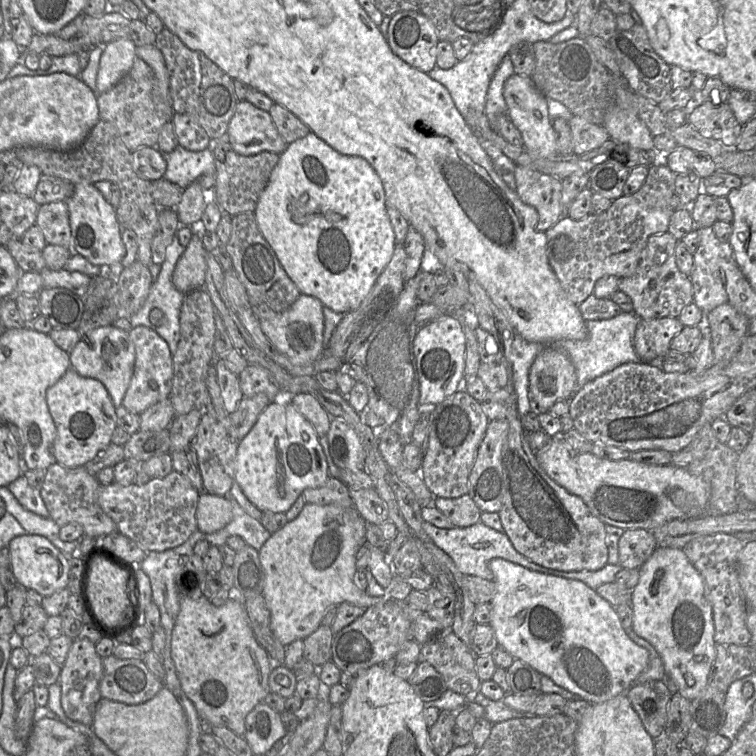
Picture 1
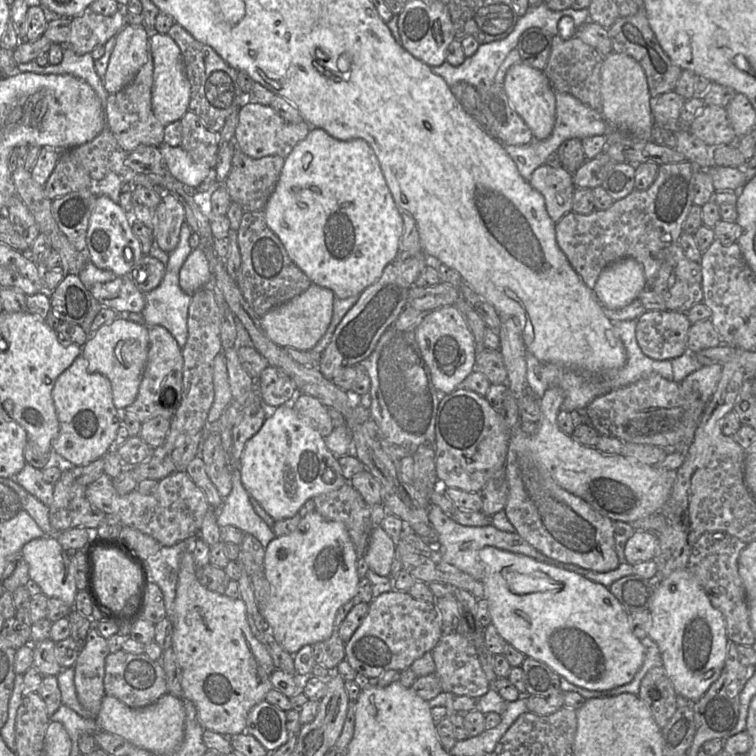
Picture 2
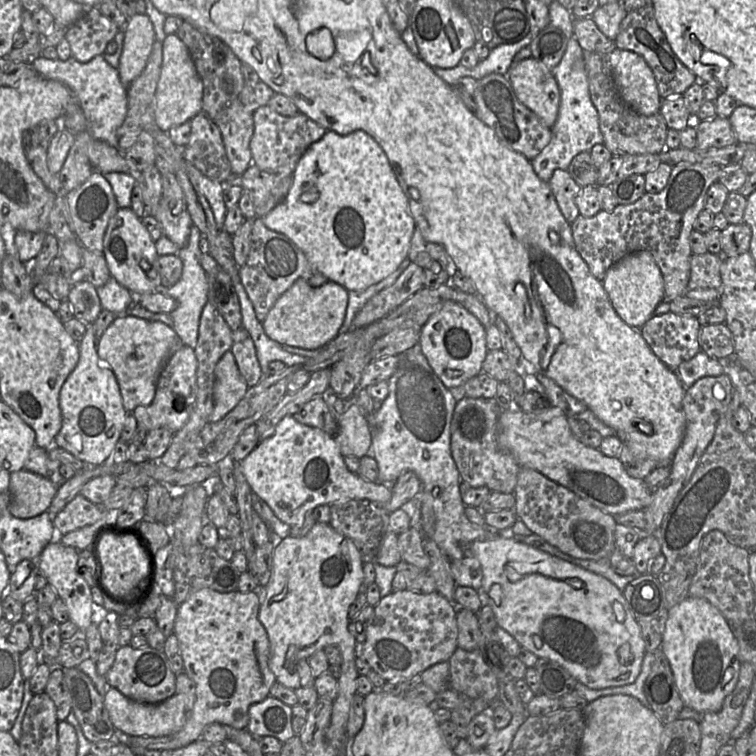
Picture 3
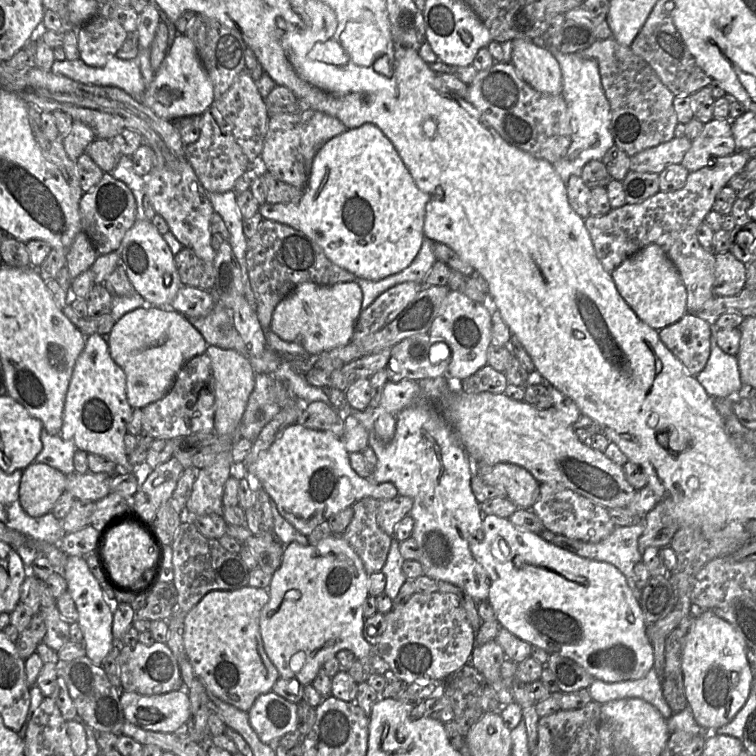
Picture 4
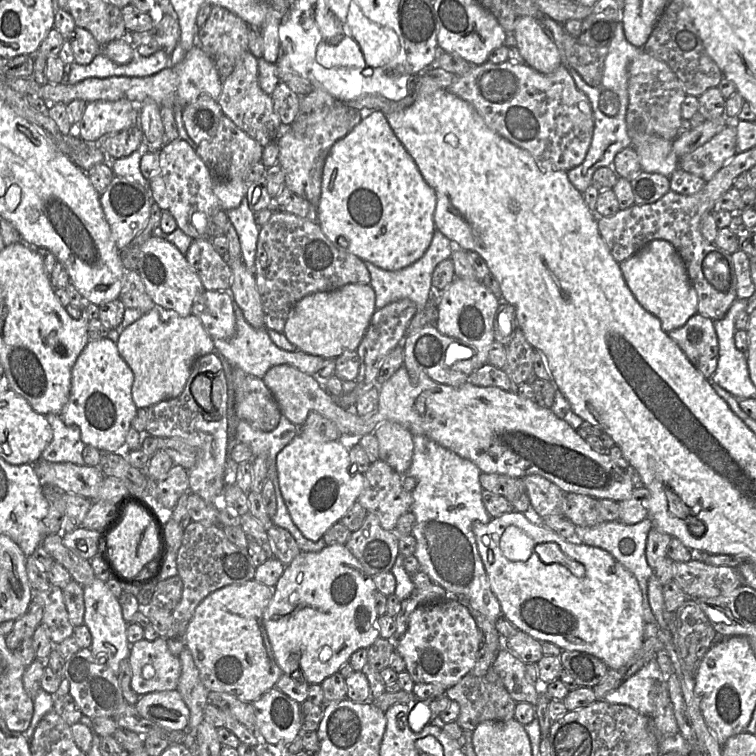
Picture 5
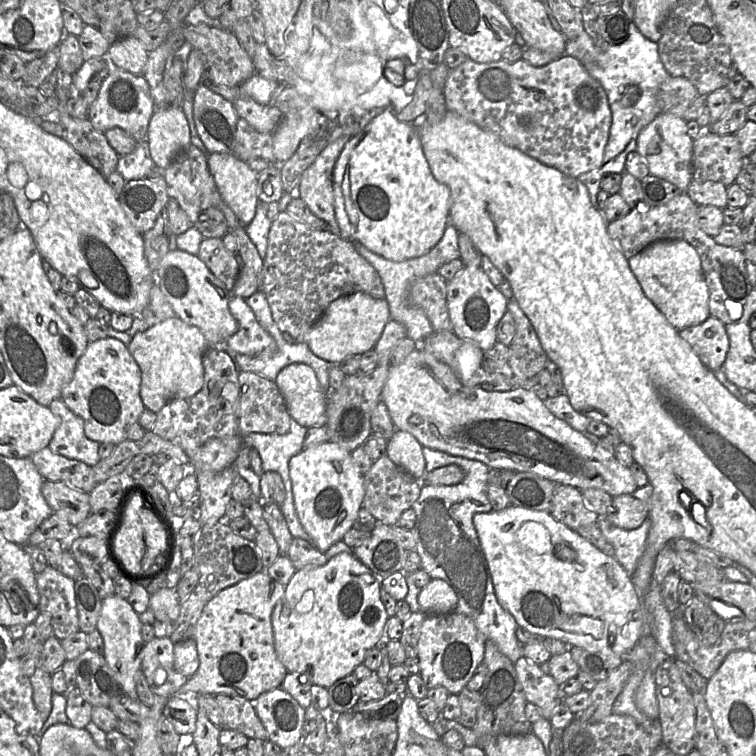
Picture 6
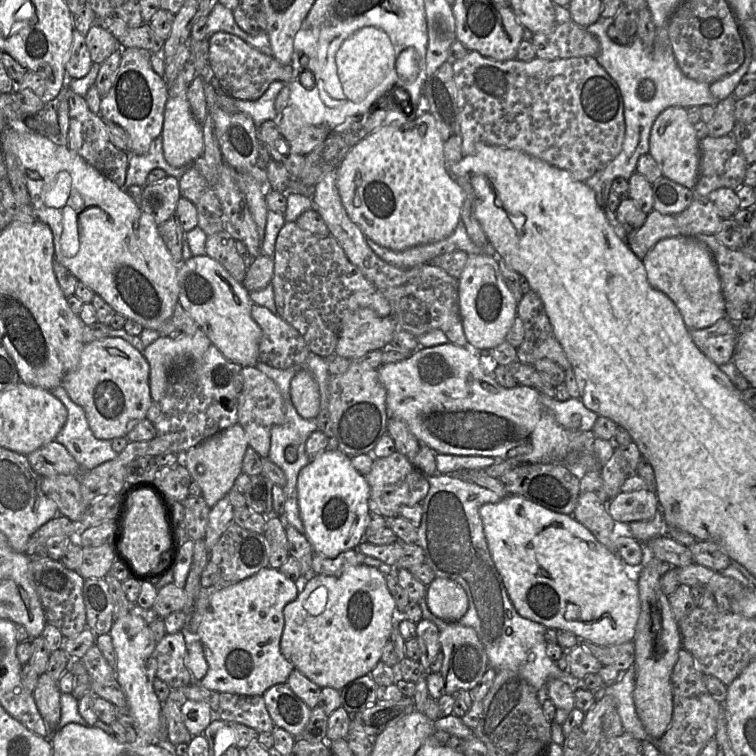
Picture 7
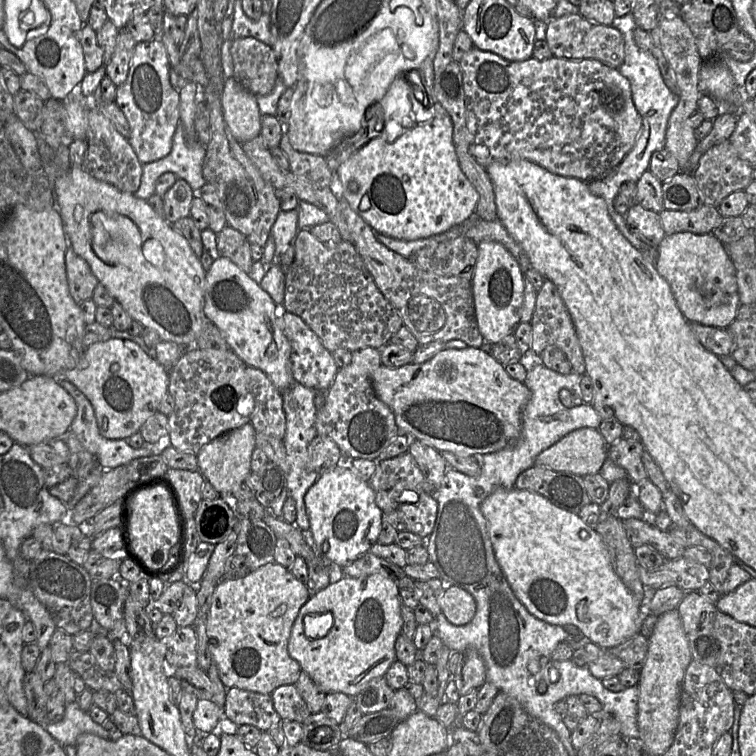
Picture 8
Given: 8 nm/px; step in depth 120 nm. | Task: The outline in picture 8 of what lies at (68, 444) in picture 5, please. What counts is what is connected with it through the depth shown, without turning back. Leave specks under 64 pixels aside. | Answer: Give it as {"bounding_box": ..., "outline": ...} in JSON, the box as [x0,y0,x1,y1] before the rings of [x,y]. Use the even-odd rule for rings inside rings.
{"bounding_box":[57,379,164,469],"outline":[[[58,379],[57,381],[61,387],[63,387],[74,399],[77,407],[76,415],[70,425],[69,432],[75,434],[77,439],[81,442],[83,447],[97,457],[101,466],[104,469],[112,469],[121,465],[127,465],[135,458],[141,458],[146,456],[160,456],[164,449],[161,443],[144,443],[139,449],[132,448],[126,441],[126,439],[108,439],[101,435],[97,426],[97,421],[94,413],[93,406],[88,398],[76,388],[74,384],[67,379]]]}

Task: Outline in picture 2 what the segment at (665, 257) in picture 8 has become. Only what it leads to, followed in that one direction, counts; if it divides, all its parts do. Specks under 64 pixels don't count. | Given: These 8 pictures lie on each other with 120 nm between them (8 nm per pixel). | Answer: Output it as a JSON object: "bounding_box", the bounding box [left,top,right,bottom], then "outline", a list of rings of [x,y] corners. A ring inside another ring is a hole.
{"bounding_box":[593,257,646,309],"outline":[[[626,257],[608,265],[593,288],[598,301],[608,309],[621,309],[637,300],[646,288],[643,266]]]}

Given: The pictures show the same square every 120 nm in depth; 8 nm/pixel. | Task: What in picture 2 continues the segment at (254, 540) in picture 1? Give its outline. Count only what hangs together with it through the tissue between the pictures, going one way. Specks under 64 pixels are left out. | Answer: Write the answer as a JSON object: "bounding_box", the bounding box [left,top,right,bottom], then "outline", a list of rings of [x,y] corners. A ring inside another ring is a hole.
{"bounding_box":[214,460,276,547],"outline":[[[235,460],[235,468],[232,477],[232,489],[229,495],[223,499],[223,503],[220,508],[214,508],[217,510],[217,523],[220,527],[226,525],[235,526],[244,533],[249,533],[256,537],[261,542],[261,544],[266,547],[276,536],[272,531],[272,528],[270,528],[254,511],[253,506],[249,501],[249,493],[243,486],[241,477],[239,477],[237,463],[238,461]]]}

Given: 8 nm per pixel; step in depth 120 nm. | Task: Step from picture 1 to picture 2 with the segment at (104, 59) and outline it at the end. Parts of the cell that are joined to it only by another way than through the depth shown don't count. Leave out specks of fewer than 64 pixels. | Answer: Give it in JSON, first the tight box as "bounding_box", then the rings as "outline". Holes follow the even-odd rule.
{"bounding_box":[103,24,151,94],"outline":[[[129,24],[116,35],[116,43],[103,78],[109,94],[115,94],[129,85],[147,62],[150,36],[151,33],[144,27]]]}

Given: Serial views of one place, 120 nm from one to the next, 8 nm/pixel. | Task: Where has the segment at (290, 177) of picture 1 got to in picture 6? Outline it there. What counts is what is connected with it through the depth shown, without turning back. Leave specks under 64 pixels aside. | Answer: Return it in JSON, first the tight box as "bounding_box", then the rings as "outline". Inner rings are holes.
{"bounding_box":[333,109,450,261],"outline":[[[385,109],[374,117],[359,134],[347,141],[333,169],[334,210],[340,228],[339,236],[352,242],[359,242],[368,250],[393,261],[404,261],[426,254],[441,240],[445,228],[450,224],[450,190],[445,184],[435,179],[424,155],[417,125],[413,122],[400,121],[391,109]]]}

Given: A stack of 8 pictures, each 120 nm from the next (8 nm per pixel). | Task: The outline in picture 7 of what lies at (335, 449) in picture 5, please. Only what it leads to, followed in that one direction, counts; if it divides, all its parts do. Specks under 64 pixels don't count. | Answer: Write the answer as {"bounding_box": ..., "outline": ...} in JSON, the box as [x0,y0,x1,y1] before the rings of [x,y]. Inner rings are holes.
{"bounding_box":[296,450,370,558],"outline":[[[326,450],[301,469],[296,489],[300,518],[314,552],[327,558],[335,558],[348,549],[356,549],[363,541],[367,528],[370,488],[365,477],[353,466],[351,457],[339,450]]]}

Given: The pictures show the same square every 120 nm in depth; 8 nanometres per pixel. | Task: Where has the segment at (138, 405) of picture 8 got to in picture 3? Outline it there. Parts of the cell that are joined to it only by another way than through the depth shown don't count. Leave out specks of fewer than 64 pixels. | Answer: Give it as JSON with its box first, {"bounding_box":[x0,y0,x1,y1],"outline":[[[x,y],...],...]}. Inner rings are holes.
{"bounding_box":[53,323,127,465],"outline":[[[86,323],[84,336],[79,343],[79,360],[60,389],[62,426],[53,445],[66,450],[83,462],[100,465],[107,460],[119,441],[127,411],[123,406],[113,370],[100,362],[94,332],[93,323]]]}

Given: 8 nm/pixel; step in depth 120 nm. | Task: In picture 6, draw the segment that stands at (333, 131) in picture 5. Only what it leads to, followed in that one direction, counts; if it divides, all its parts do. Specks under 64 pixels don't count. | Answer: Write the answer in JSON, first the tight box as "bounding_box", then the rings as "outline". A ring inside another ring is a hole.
{"bounding_box":[296,137,352,235],"outline":[[[340,137],[329,143],[314,163],[301,176],[296,194],[318,218],[326,223],[326,228],[340,235],[335,217],[333,169],[345,144],[352,137]]]}

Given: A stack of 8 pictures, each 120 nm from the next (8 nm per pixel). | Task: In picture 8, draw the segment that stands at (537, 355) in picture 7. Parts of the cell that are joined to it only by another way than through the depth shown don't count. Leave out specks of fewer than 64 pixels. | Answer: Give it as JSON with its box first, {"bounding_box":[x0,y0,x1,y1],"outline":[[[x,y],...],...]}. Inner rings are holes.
{"bounding_box":[530,279,585,376],"outline":[[[545,279],[544,284],[537,293],[535,309],[530,325],[532,328],[530,349],[533,352],[541,354],[547,346],[554,345],[565,353],[571,364],[572,372],[578,373],[581,376],[585,374],[584,356],[572,318],[558,292],[557,287],[548,279]]]}

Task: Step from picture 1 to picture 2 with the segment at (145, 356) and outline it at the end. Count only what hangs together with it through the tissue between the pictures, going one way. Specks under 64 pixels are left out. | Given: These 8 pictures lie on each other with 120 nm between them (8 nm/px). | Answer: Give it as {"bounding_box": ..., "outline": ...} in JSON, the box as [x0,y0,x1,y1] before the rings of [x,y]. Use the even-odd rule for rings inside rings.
{"bounding_box":[125,325,182,423],"outline":[[[147,325],[149,335],[149,351],[147,363],[139,385],[137,397],[125,407],[129,416],[141,423],[157,416],[171,419],[180,406],[182,398],[182,349],[175,338],[164,327]]]}

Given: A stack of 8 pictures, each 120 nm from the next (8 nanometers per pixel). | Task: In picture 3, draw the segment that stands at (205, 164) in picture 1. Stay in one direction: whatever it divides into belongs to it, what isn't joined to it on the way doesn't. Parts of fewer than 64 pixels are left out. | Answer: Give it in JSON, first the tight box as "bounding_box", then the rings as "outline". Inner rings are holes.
{"bounding_box":[187,162,228,229],"outline":[[[188,162],[187,173],[194,188],[198,188],[208,200],[216,225],[219,229],[222,229],[228,211],[224,201],[224,185],[204,176],[195,166]]]}

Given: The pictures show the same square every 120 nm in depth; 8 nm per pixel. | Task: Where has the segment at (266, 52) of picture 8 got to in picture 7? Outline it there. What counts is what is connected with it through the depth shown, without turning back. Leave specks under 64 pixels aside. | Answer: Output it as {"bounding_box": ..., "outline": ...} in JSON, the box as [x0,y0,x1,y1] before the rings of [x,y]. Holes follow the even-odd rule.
{"bounding_box":[209,32,292,100],"outline":[[[226,32],[209,36],[209,63],[220,87],[234,99],[257,100],[274,81],[287,84],[292,76],[292,66],[285,65],[273,56],[263,54],[241,38]]]}

